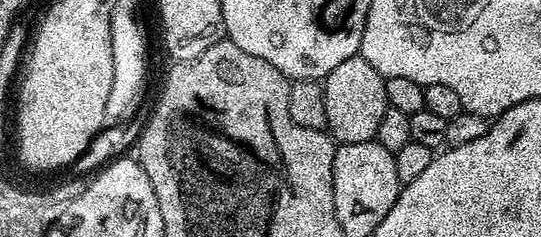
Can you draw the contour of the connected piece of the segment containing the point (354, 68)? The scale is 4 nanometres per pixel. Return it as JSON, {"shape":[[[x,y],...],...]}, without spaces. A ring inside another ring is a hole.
{"shape":[[[362,56],[346,59],[346,63],[338,63],[334,71],[323,78],[324,98],[326,99],[327,132],[333,141],[340,145],[350,143],[366,143],[376,140],[376,132],[382,115],[389,109],[386,99],[385,77]]]}

